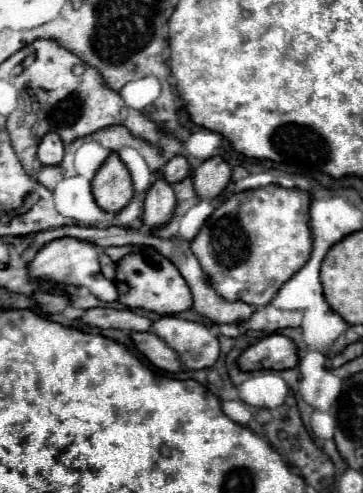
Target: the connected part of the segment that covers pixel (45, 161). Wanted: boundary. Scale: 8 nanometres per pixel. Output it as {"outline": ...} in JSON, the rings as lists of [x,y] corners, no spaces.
{"outline":[[[55,132],[43,136],[43,140],[39,142],[39,150],[37,150],[37,158],[43,166],[57,166],[63,160],[63,142],[59,140],[59,136]]]}

